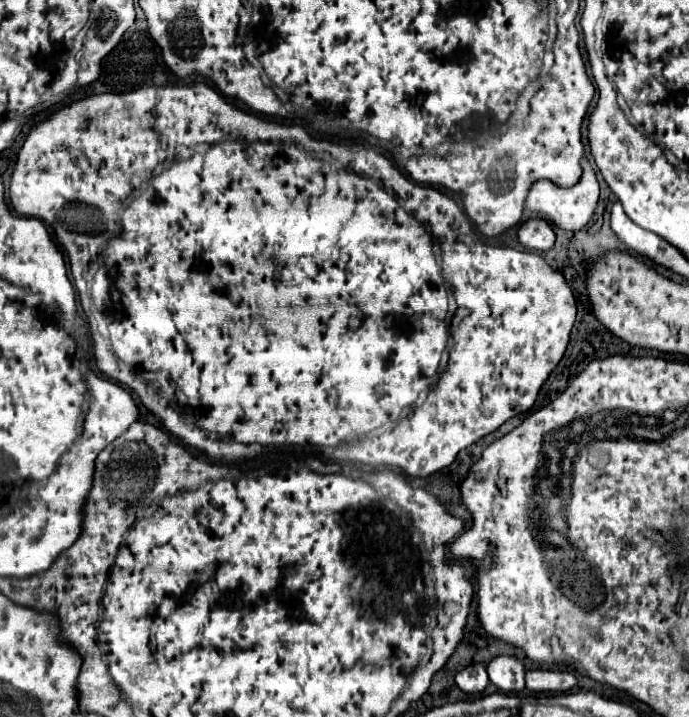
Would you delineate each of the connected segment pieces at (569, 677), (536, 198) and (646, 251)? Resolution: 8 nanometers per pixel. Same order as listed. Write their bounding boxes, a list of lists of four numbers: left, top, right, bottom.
[[525,669,577,693],[525,159,599,233],[611,201,661,265]]

